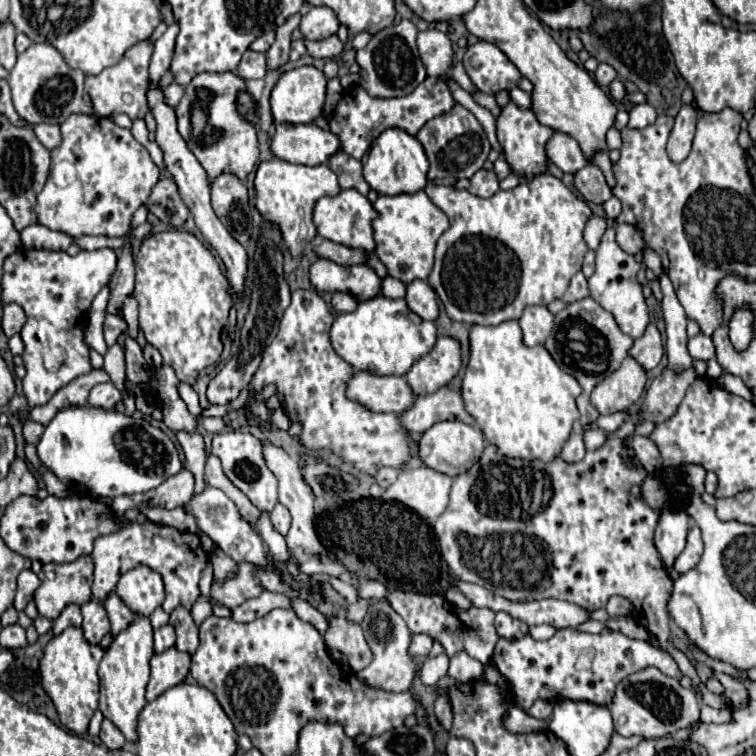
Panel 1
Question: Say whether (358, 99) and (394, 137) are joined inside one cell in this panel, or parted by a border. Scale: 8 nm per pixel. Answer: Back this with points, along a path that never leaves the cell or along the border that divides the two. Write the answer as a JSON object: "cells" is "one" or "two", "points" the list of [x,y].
{"cells":"two","points":[[361,160],[370,149],[372,142],[388,128],[402,128],[408,134],[415,136]]}

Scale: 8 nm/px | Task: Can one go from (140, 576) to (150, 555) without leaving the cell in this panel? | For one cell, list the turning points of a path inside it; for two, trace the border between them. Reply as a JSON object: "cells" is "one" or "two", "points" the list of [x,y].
{"cells":"two","points":[[115,591],[116,584],[124,572],[140,564],[145,564],[162,575],[165,586],[165,600],[162,605]]}

